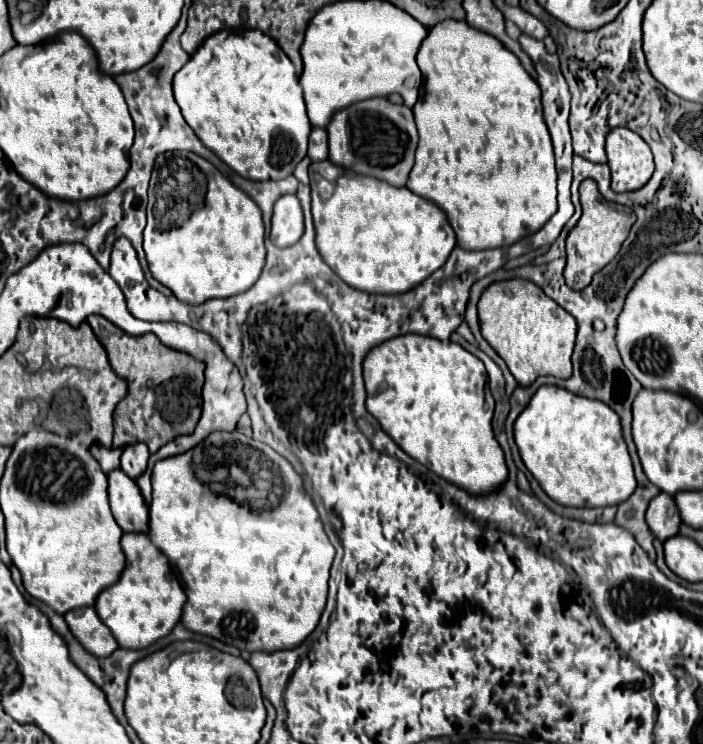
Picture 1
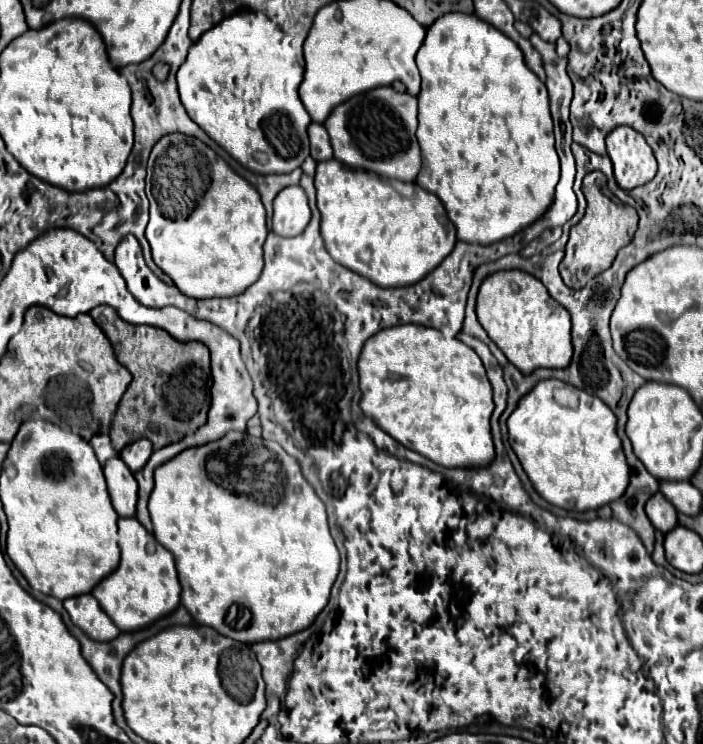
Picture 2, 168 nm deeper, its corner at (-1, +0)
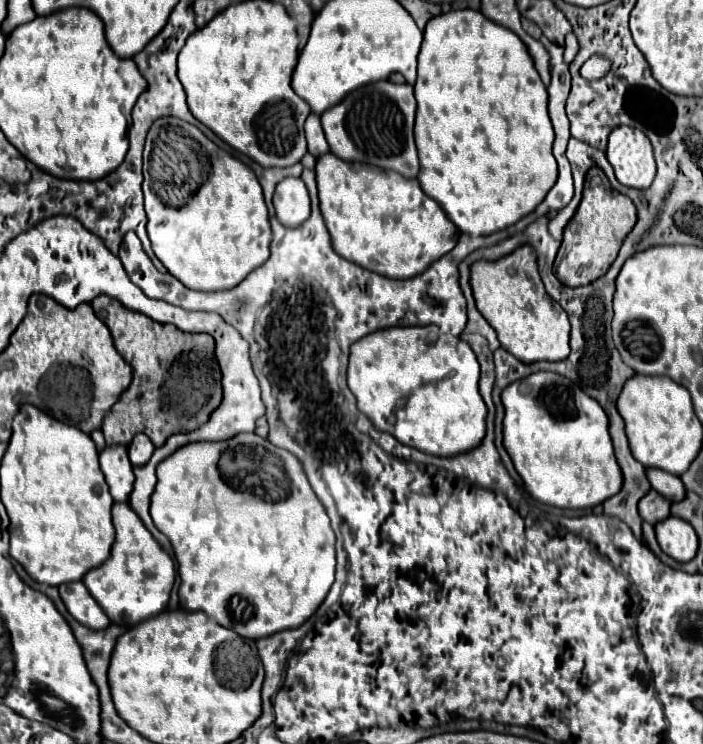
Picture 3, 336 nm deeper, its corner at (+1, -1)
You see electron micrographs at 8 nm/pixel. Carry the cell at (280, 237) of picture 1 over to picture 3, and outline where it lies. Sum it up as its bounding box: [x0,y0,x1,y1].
[273,177,309,229]

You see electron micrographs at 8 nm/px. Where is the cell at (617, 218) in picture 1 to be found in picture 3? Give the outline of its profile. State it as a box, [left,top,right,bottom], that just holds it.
[555,167,637,287]

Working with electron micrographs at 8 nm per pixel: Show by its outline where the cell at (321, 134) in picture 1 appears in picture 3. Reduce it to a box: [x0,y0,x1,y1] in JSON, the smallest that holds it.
[305,113,329,157]

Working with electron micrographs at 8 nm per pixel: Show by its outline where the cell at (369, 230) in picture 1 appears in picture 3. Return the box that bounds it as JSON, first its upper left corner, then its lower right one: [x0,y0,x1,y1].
[317,153,459,279]

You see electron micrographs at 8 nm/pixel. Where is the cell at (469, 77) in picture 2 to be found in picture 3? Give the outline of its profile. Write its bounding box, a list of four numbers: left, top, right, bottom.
[415,9,557,235]

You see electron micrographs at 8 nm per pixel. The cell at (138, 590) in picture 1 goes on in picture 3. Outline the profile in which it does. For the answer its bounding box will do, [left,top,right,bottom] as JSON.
[83,503,175,627]

